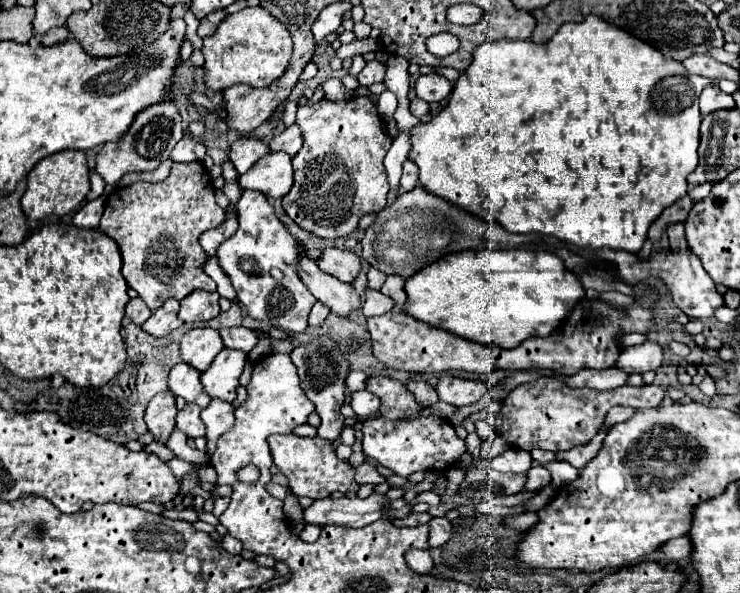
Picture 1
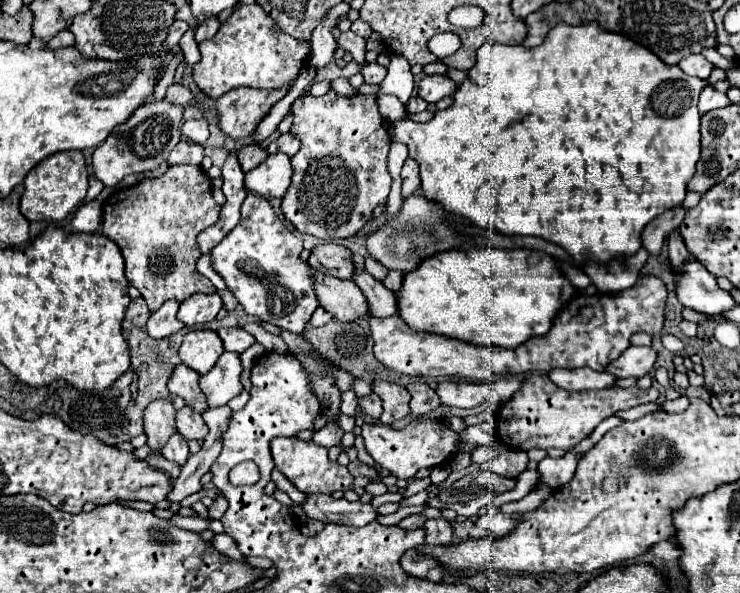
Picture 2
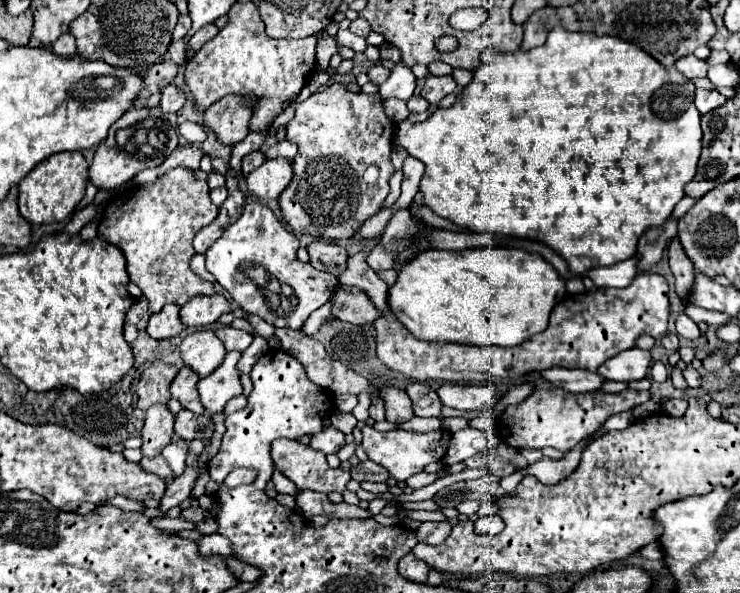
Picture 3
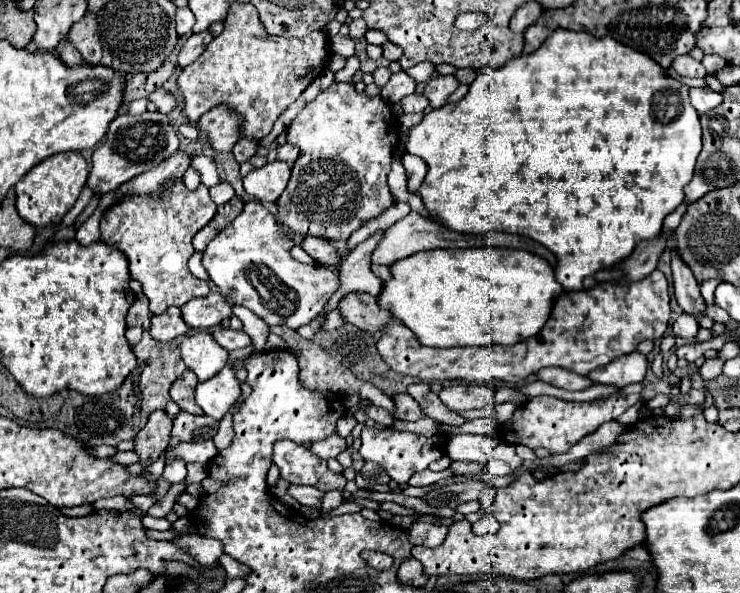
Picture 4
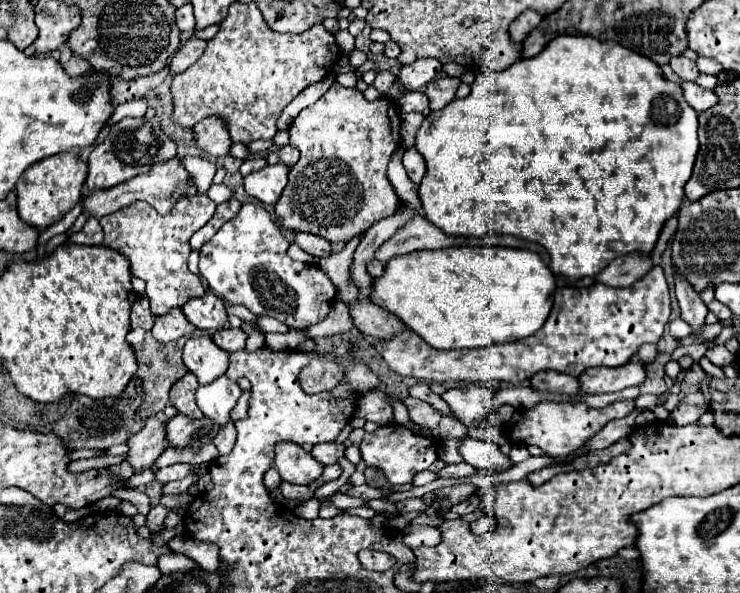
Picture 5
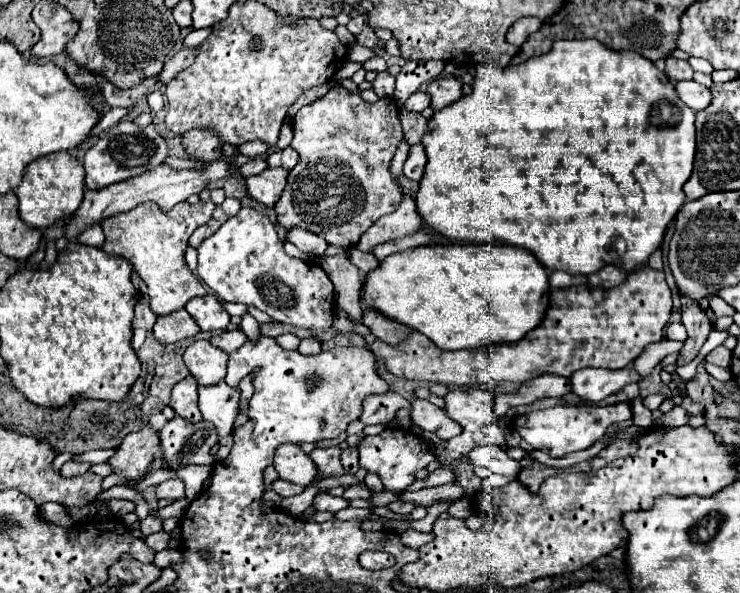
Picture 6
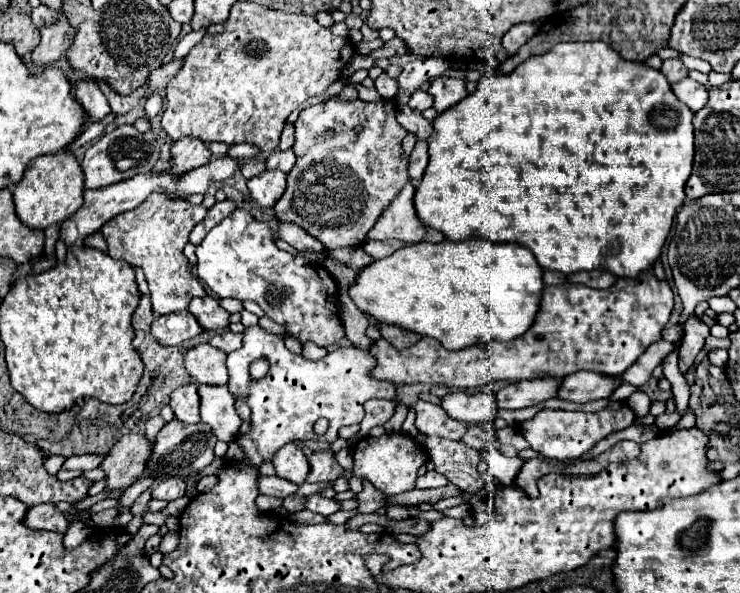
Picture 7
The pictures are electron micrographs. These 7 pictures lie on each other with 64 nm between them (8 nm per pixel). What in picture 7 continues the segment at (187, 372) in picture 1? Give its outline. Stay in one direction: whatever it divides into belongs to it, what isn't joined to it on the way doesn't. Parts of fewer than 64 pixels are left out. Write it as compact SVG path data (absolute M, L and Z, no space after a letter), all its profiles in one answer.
M190 382L186 386L176 388L170 396L170 406L172 406L176 418L182 420L182 422L188 422L188 424L198 424L200 422L200 412L198 412L200 398L198 398L196 388L198 386L194 382Z

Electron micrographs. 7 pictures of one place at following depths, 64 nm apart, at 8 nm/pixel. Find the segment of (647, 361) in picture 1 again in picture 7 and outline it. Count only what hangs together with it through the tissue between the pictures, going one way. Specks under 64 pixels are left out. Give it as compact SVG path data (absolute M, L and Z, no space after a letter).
M582 370L578 374L570 374L570 378L562 380L558 396L572 402L590 402L608 398L622 384L620 376L606 376L592 370Z

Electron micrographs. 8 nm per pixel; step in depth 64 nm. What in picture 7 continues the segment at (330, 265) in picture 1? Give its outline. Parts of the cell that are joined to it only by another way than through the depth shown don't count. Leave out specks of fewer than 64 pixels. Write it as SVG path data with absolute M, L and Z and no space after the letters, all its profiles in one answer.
M280 224L278 236L282 240L286 240L290 246L294 246L298 252L302 252L302 250L322 252L324 250L324 246L322 246L322 242L318 242L318 238L310 236L306 230L302 230L296 224Z

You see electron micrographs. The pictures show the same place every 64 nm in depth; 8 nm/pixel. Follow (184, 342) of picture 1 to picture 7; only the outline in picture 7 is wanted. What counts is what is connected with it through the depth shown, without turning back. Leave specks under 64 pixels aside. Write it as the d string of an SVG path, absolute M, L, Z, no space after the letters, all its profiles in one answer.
M198 344L190 348L184 356L184 362L192 380L198 384L218 386L228 382L226 354L210 344Z

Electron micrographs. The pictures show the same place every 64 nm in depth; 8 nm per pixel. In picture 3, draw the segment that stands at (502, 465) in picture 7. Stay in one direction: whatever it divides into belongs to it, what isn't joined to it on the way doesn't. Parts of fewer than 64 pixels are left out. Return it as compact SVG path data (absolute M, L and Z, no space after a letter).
M466 428L466 430L460 430L456 434L452 434L452 442L450 442L450 448L448 448L448 458L444 458L444 462L450 466L450 464L456 464L456 462L462 462L470 456L474 456L476 452L480 450L490 450L490 448L496 448L498 444L498 438L494 434L494 430L476 430L476 428Z

